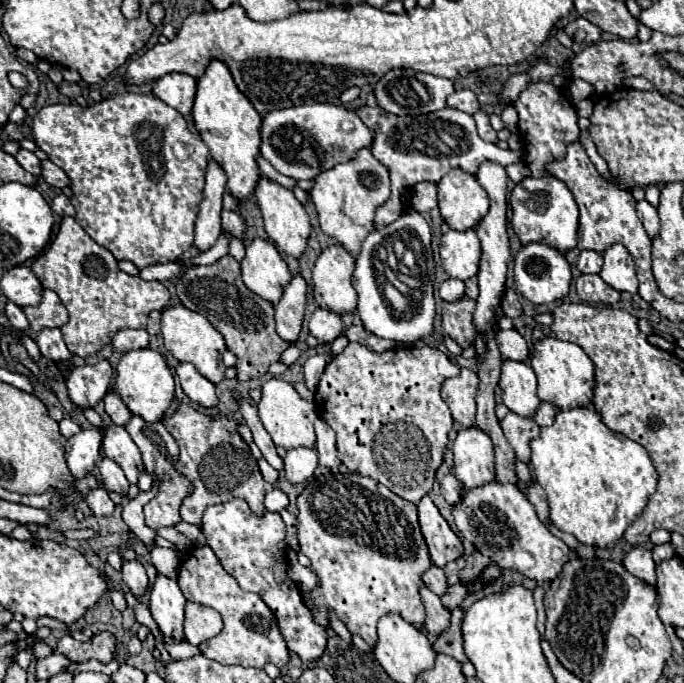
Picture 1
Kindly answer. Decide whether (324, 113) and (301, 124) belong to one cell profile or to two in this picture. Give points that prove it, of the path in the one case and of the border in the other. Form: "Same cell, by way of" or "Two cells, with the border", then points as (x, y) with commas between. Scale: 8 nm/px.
Same cell, by way of (309, 122)

